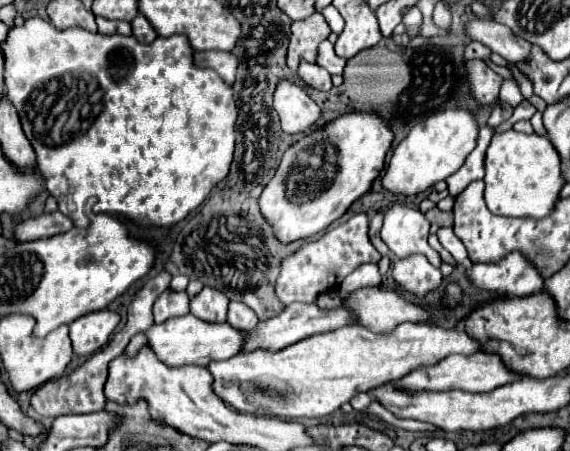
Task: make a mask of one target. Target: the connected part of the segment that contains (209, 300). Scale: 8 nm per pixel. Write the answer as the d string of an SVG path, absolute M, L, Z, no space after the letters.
M204 287L190 301L190 313L208 323L226 321L226 309L228 309L226 295L222 295L222 291L214 291L214 287Z

